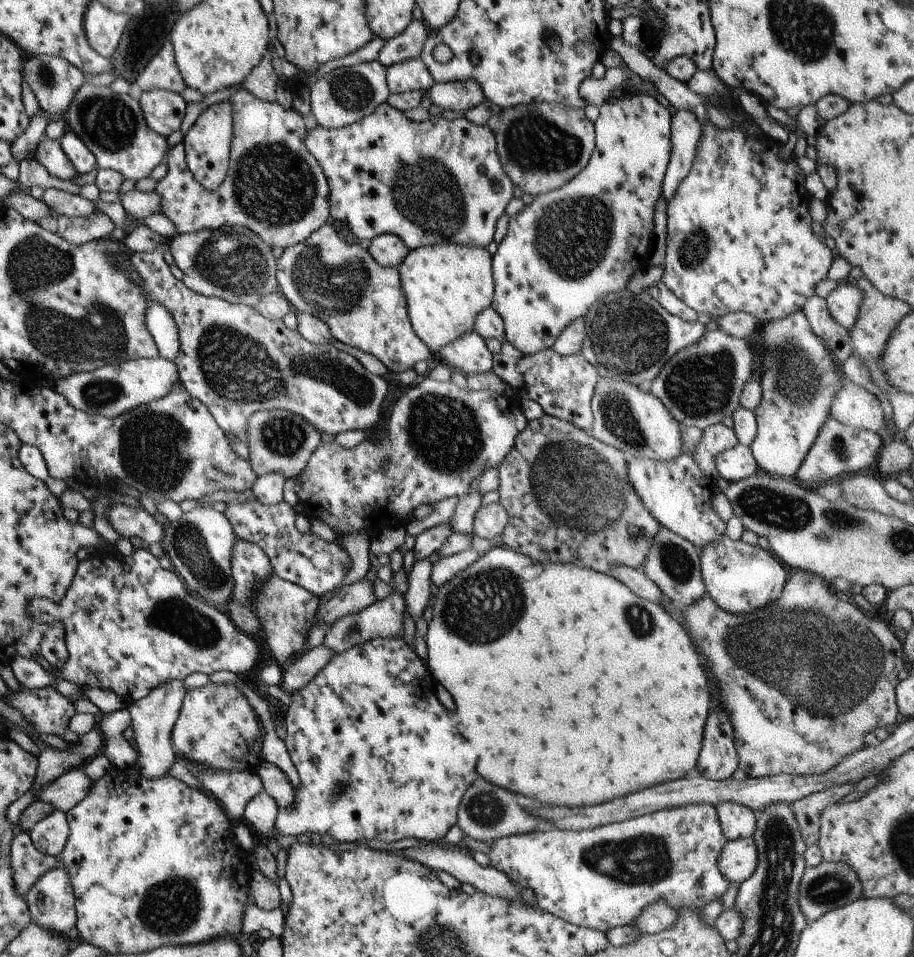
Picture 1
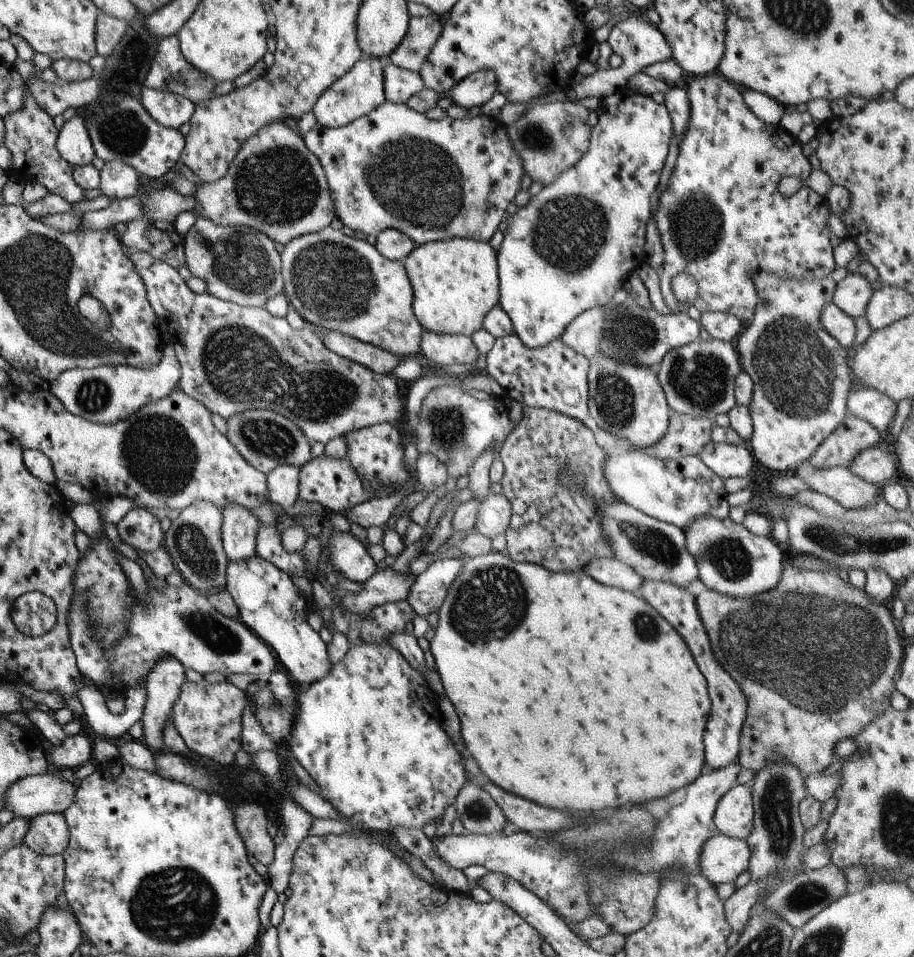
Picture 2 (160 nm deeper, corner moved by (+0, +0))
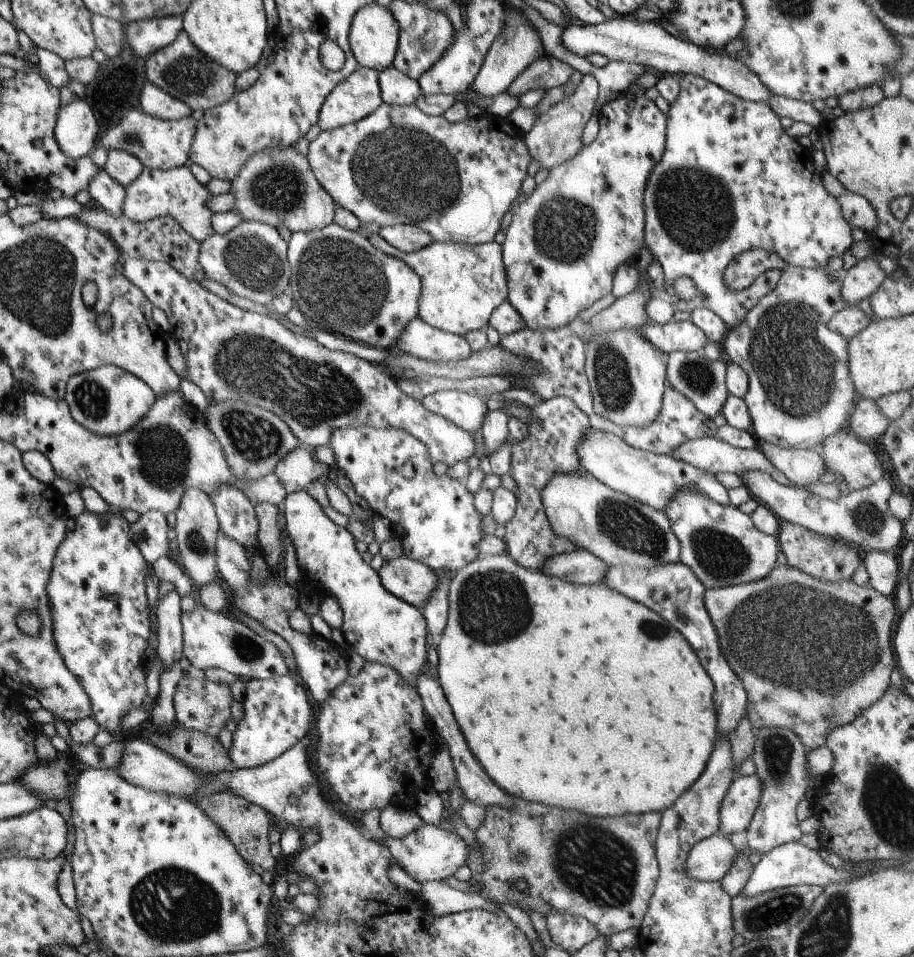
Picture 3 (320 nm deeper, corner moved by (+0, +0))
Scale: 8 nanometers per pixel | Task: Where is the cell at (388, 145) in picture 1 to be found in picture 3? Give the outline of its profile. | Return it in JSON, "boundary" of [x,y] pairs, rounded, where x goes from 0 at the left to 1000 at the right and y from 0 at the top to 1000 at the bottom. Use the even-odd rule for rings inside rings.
{"boundary":[[[417,108],[408,117],[391,127],[372,132],[359,137],[351,137],[337,152],[335,162],[345,188],[356,197],[356,201],[371,215],[387,224],[395,234],[408,232],[412,236],[452,235],[465,241],[476,253],[511,254],[521,256],[540,251],[540,245],[546,240],[546,231],[555,229],[562,216],[563,207],[568,203],[570,188],[574,186],[580,161],[572,146],[572,140],[556,125],[556,121],[544,122],[535,119],[525,119],[507,127],[492,129],[485,120],[472,121],[463,119],[453,108],[449,110],[427,110]]]}

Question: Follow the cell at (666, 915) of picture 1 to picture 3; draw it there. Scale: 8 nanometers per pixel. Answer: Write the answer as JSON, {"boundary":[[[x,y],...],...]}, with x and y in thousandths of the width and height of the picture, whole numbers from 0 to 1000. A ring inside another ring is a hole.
{"boundary":[[[563,833],[558,834],[558,843],[533,841],[530,845],[531,851],[527,860],[518,869],[521,882],[527,889],[527,910],[515,912],[514,920],[511,920],[513,923],[520,922],[520,924],[524,925],[526,936],[540,944],[558,945],[568,948],[574,954],[579,953],[579,951],[586,951],[597,957],[600,950],[606,950],[613,954],[620,953],[623,956],[635,957],[643,961],[651,969],[655,977],[665,978],[687,970],[700,968],[700,963],[709,949],[710,937],[714,932],[714,927],[720,916],[720,903],[717,897],[716,880],[721,863],[722,850],[701,850],[698,852],[679,852],[676,854],[646,854],[637,848],[592,839],[578,839]],[[568,920],[574,924],[575,931],[567,931],[565,923]]]}

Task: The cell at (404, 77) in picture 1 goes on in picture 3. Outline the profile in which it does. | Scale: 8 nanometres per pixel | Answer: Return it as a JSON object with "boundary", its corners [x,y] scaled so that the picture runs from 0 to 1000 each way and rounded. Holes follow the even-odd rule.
{"boundary":[[[423,70],[412,78],[416,103],[427,110],[449,110],[462,97],[457,86],[437,75],[432,70]]]}

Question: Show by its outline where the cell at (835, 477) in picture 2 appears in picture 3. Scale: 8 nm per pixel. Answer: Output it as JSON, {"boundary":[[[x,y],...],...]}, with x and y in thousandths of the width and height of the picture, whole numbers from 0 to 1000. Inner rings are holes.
{"boundary":[[[827,460],[828,467],[845,487],[871,507],[881,508],[887,504],[896,504],[896,498],[905,494],[895,470],[851,467]]]}

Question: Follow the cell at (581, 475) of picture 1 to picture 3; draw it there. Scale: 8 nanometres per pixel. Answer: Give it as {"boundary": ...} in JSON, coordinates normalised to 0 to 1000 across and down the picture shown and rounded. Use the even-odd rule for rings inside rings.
{"boundary":[[[605,415],[588,424],[578,425],[578,427],[580,428],[580,434],[583,434],[584,437],[579,444],[574,444],[578,451],[577,458],[569,462],[562,460],[559,465],[557,497],[566,506],[566,513],[560,514],[565,518],[565,530],[561,539],[551,548],[553,558],[549,563],[554,571],[553,577],[568,591],[579,596],[590,597],[596,584],[604,583],[605,580],[613,580],[614,578],[631,574],[619,562],[605,558],[593,532],[591,512],[596,508],[596,505],[600,505],[603,496],[609,494],[630,494],[636,491],[630,475],[630,464],[639,457],[639,454],[644,447],[644,442],[642,434],[635,426],[631,426],[631,423],[628,423],[628,420],[620,415]]]}

